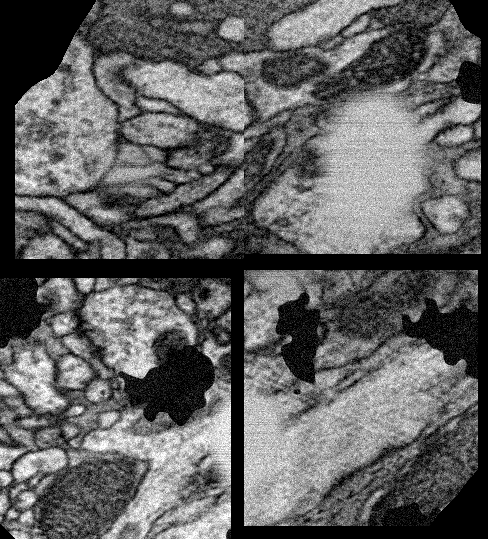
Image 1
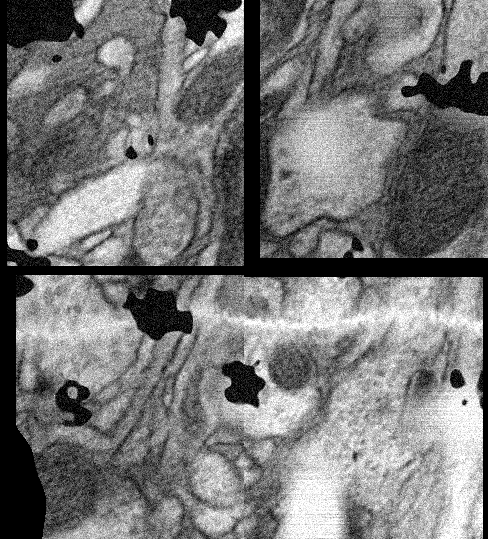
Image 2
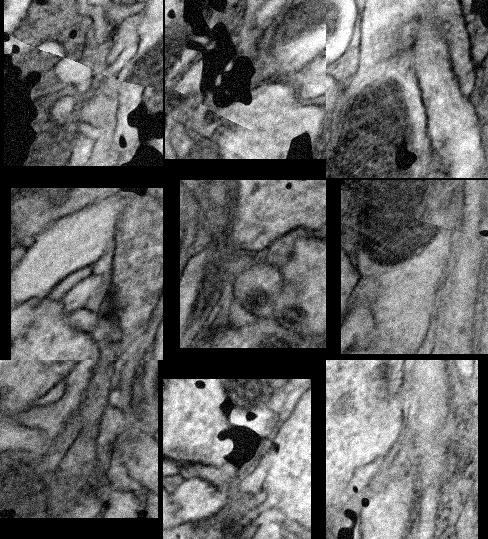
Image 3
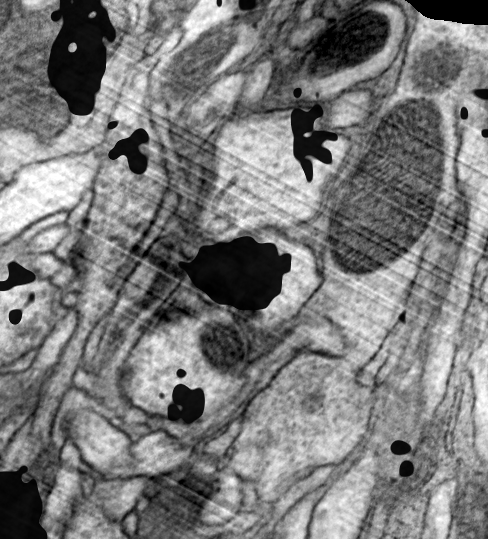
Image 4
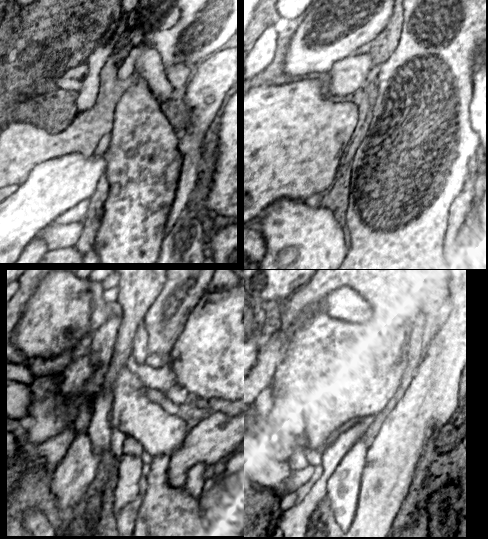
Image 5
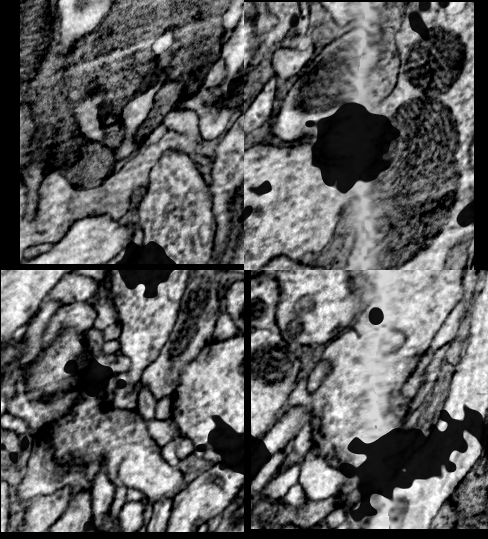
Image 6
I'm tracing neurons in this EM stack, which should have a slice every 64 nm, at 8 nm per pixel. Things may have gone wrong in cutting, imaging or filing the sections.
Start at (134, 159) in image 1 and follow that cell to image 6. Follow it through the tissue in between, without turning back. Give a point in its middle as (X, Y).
(75, 316)

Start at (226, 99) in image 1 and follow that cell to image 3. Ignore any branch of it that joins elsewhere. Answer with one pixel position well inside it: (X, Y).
(74, 243)

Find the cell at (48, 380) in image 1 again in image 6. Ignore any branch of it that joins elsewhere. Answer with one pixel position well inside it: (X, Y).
(120, 439)

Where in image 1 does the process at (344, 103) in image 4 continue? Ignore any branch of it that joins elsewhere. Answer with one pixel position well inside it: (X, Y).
(447, 215)

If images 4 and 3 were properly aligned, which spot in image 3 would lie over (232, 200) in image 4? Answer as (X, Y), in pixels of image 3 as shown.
(258, 207)

